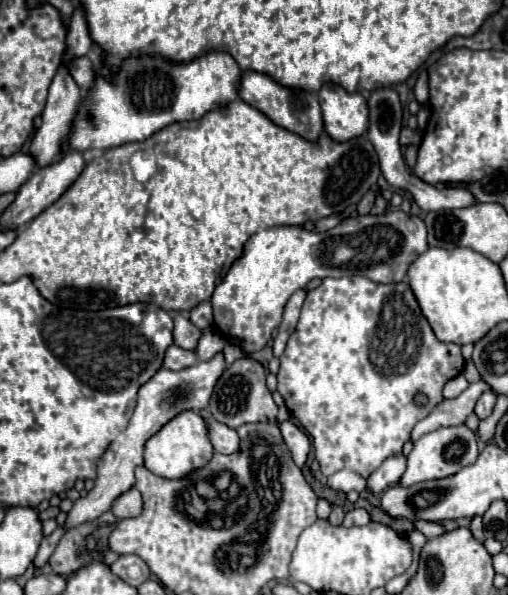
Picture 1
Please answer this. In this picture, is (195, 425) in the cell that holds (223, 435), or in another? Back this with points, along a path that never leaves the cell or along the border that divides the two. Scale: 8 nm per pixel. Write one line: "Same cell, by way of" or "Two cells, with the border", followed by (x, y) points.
Two cells, with the border (201, 413), (201, 416), (207, 421), (207, 426), (209, 426), (209, 438), (216, 453)

